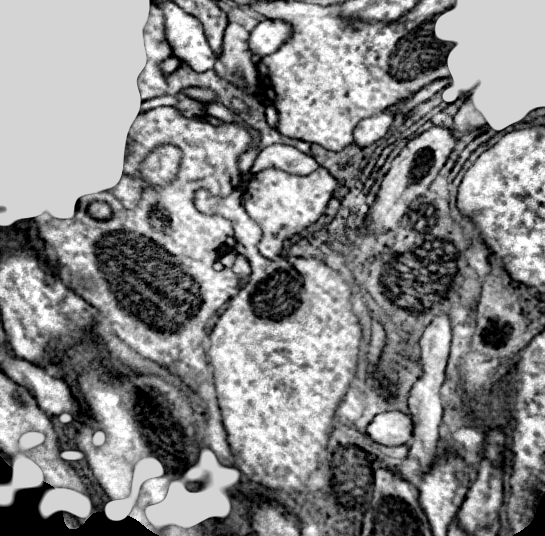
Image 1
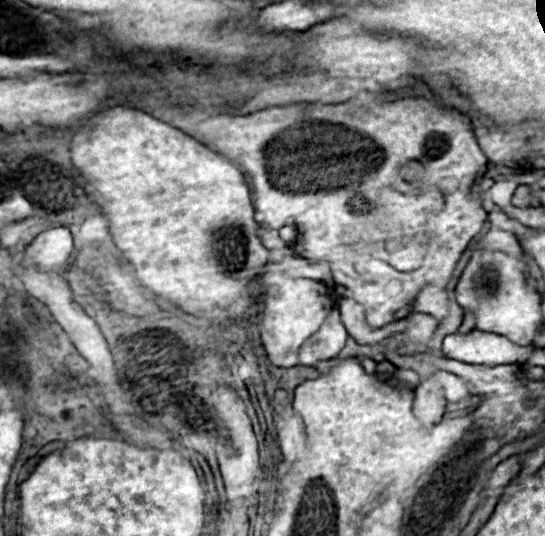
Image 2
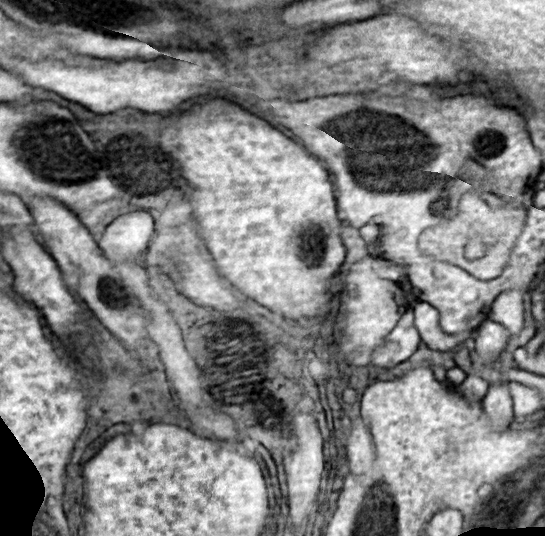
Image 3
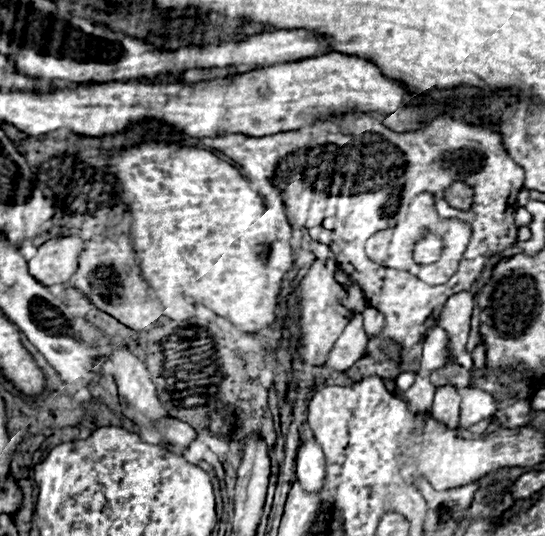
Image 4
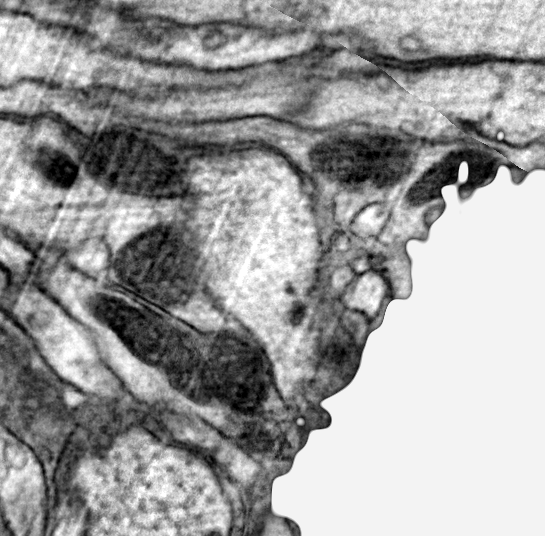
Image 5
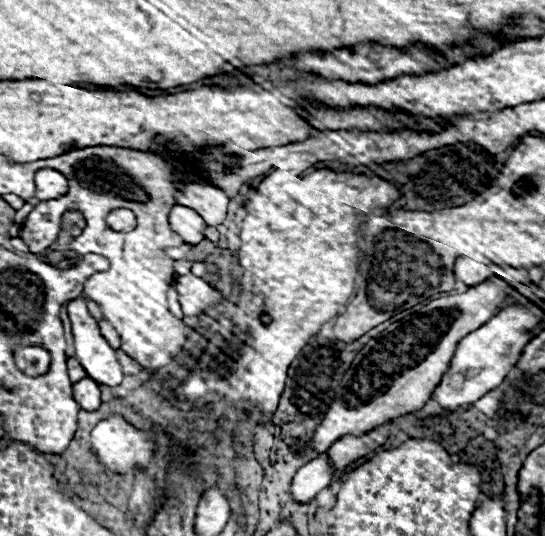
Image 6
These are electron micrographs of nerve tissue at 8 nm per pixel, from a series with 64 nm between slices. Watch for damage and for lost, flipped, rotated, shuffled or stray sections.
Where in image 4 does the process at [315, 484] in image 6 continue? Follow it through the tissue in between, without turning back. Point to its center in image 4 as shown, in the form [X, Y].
[183, 435]

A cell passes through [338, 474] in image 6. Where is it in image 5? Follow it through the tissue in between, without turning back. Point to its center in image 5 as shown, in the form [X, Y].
[201, 436]

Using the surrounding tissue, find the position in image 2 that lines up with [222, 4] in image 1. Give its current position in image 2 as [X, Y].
[481, 398]

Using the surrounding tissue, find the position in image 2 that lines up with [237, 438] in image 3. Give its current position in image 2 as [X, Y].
[172, 447]

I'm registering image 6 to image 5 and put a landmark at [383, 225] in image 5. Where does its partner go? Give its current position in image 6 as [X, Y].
[178, 228]

